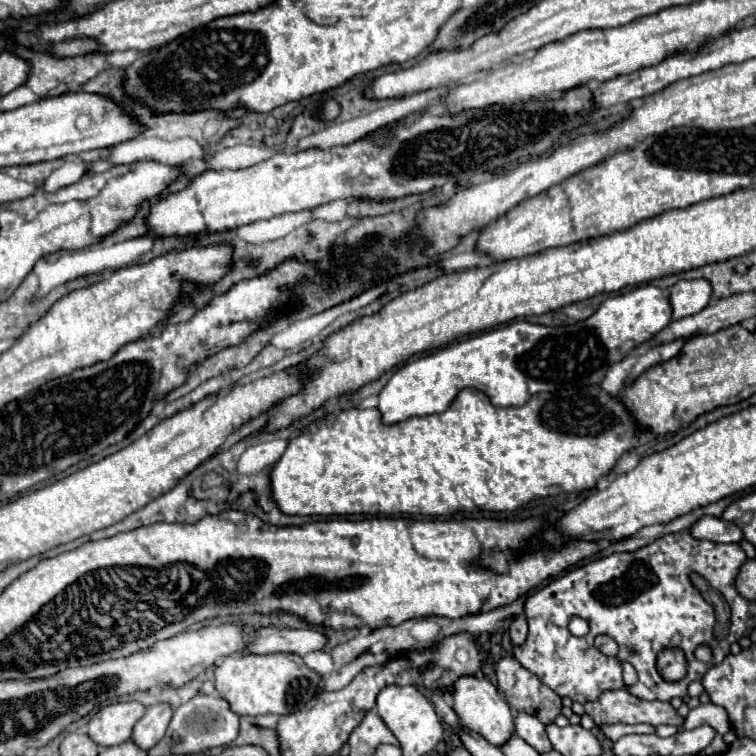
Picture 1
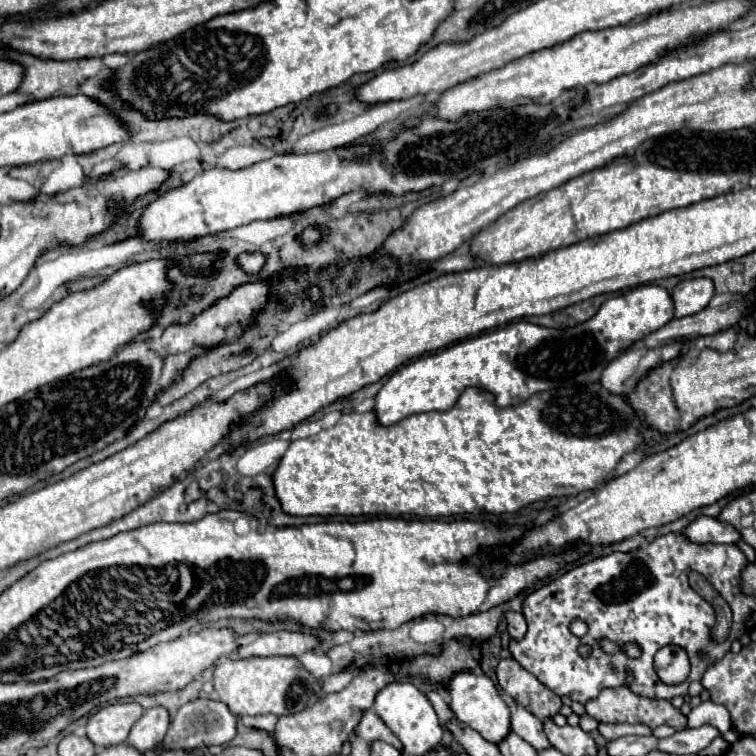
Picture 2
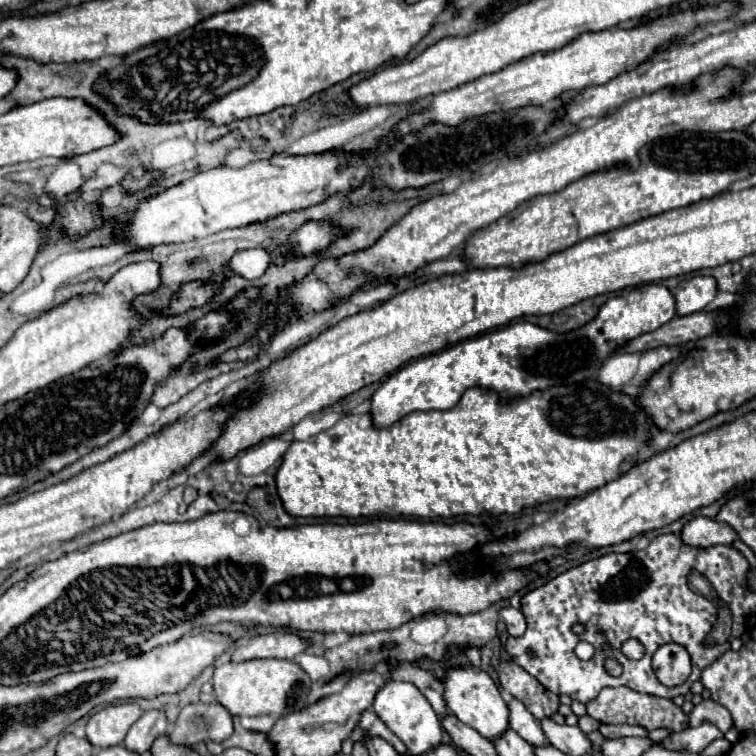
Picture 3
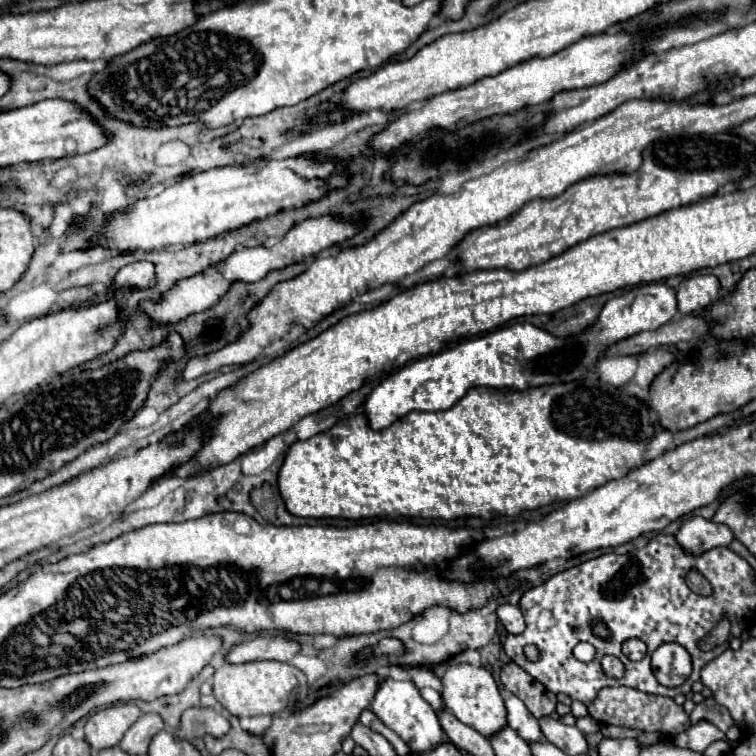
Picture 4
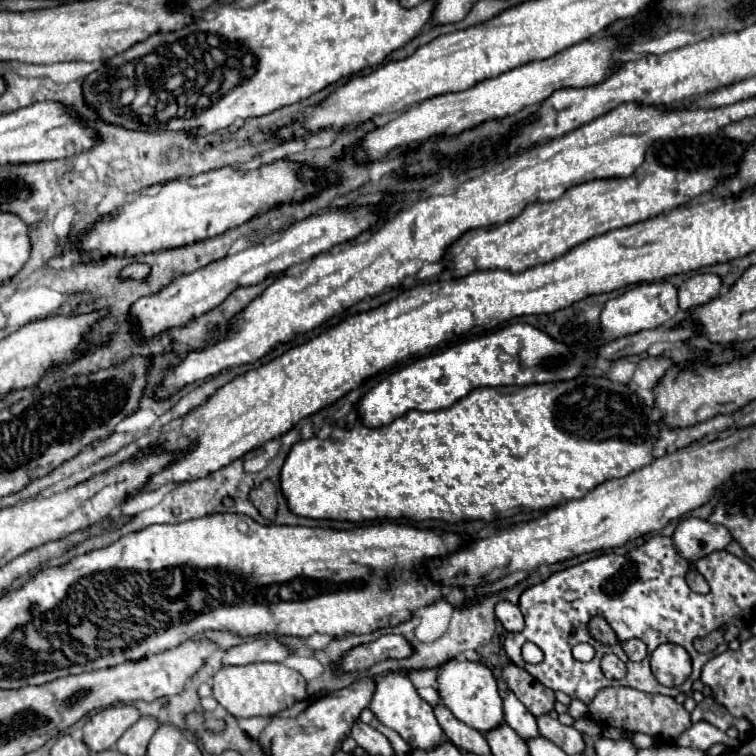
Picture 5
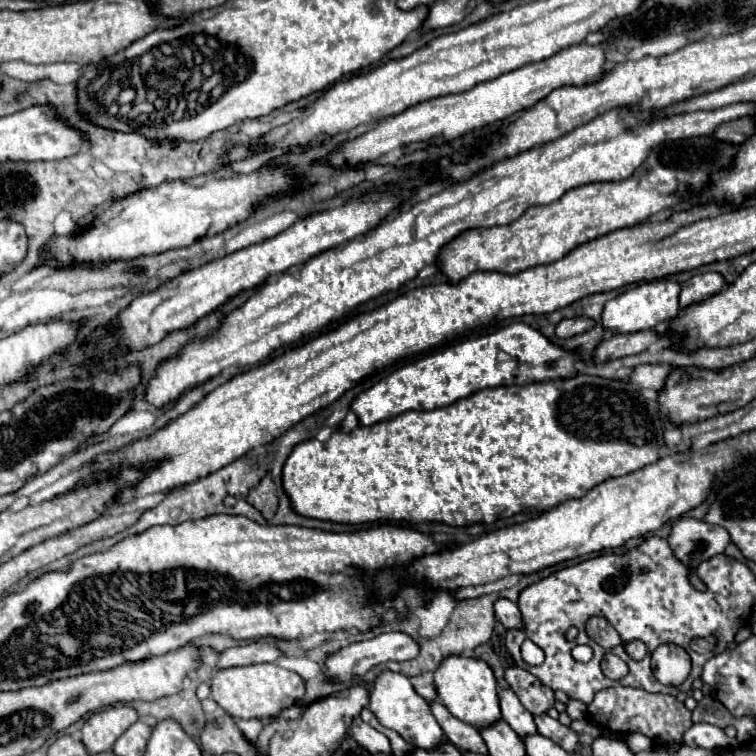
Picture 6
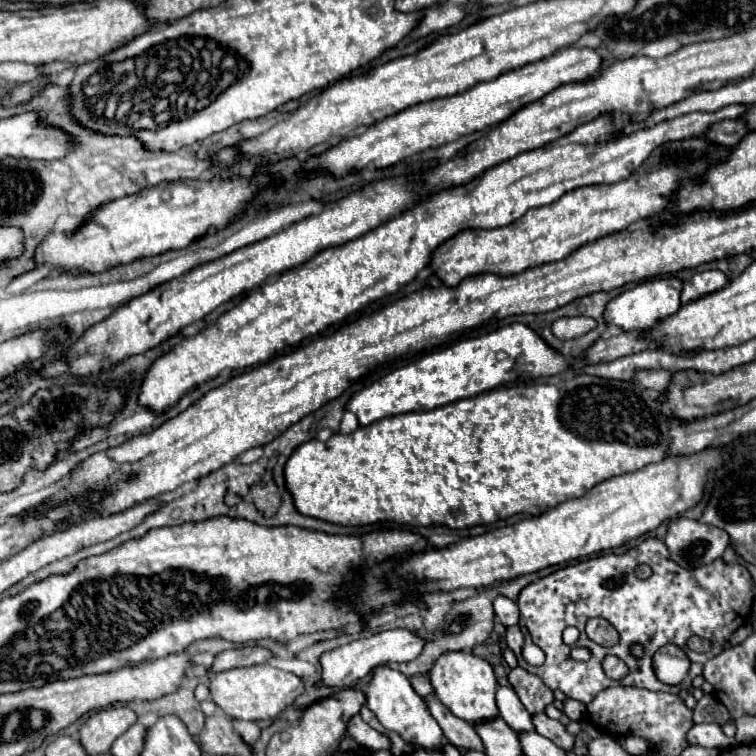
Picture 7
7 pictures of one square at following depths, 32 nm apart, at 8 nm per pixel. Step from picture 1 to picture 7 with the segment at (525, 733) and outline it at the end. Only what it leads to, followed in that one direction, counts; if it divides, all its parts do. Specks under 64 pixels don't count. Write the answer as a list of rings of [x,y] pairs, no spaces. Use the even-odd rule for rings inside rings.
[[[500,686],[496,690],[496,704],[498,704],[498,714],[514,732],[534,730],[530,712],[522,706],[520,698],[510,686]]]

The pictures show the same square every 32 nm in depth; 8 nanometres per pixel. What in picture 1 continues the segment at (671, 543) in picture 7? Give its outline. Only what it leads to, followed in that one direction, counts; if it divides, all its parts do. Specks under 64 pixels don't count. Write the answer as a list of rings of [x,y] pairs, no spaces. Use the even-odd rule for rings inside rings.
[[[702,516],[690,526],[688,532],[696,540],[710,540],[710,542],[724,542],[724,544],[742,540],[742,530],[736,524],[714,516]]]

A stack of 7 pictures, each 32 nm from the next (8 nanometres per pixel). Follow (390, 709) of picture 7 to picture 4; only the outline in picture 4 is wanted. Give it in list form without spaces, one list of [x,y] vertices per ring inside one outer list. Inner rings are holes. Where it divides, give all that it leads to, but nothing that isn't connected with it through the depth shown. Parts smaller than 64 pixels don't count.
[[[384,678],[374,694],[370,710],[390,728],[394,730],[408,746],[412,752],[428,752],[436,748],[442,742],[442,726],[436,718],[436,712],[432,706],[420,696],[418,688],[410,680],[394,680],[394,678]]]

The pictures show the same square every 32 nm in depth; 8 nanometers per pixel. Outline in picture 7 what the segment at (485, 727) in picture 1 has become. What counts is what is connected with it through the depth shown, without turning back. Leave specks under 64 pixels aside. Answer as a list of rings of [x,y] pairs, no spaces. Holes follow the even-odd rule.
[[[444,652],[434,666],[428,672],[432,688],[436,698],[450,708],[450,712],[470,724],[476,722],[484,722],[484,720],[492,720],[494,716],[498,716],[498,706],[496,706],[496,678],[492,672],[492,666],[470,654],[470,652]]]

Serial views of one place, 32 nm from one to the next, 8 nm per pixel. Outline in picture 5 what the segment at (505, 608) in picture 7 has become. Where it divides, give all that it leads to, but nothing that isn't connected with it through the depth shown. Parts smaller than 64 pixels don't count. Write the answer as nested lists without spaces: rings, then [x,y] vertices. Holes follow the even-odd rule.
[[[502,600],[496,604],[496,618],[502,622],[502,626],[508,632],[522,632],[524,630],[524,618],[522,618],[520,608],[508,600]]]

